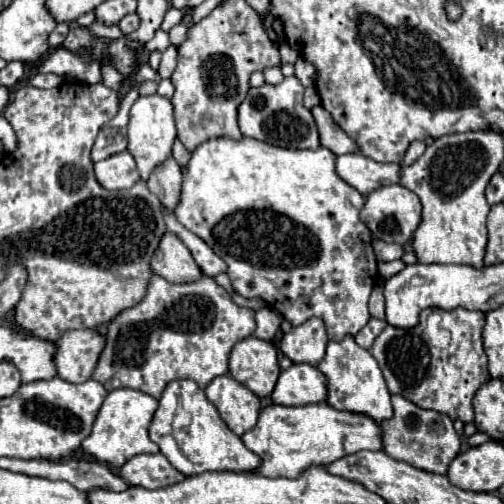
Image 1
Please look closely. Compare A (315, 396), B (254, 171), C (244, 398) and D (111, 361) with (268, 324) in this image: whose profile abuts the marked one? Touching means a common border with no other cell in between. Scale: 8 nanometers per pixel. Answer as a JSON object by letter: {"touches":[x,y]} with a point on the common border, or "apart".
{"A":"apart","B":{"touches":[275,310]},"C":"apart","D":{"touches":[254,322]}}

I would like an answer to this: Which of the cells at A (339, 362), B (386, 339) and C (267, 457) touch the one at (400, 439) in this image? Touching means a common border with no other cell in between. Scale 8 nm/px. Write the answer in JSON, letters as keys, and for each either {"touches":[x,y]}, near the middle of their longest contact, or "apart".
{"A":{"touches":[392,410]},"B":{"touches":[423,407]},"C":{"touches":[382,436]}}

